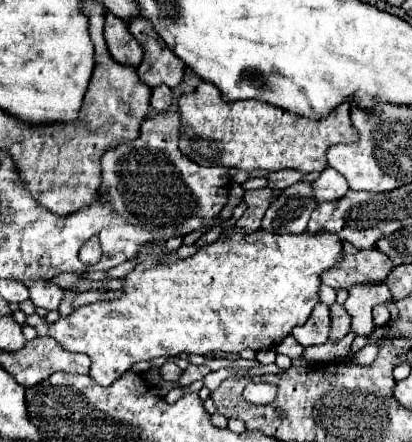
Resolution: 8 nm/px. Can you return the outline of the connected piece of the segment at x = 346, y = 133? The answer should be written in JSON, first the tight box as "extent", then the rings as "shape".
{"extent":[178,82,358,172],"shape":[[[200,82],[194,92],[182,94],[178,100],[178,112],[182,118],[178,146],[182,154],[200,166],[228,166],[238,170],[264,168],[270,172],[294,168],[302,172],[322,172],[326,162],[326,148],[332,144],[356,142],[358,134],[350,122],[350,104],[342,102],[320,120],[304,118],[294,112],[260,100],[224,102],[222,92],[210,84]]]}

